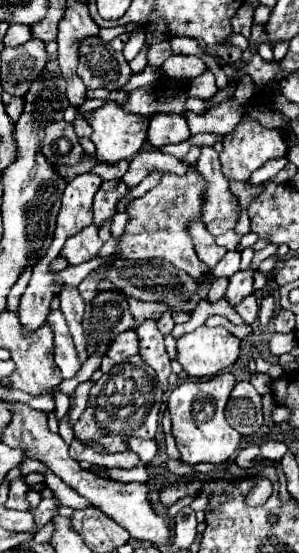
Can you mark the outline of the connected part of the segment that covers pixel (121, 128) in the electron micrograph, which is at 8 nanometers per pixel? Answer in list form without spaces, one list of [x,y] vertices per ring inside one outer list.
[[[105,101],[99,109],[93,109],[87,121],[93,127],[91,141],[95,143],[97,157],[103,161],[121,161],[137,155],[145,143],[147,129],[149,129],[149,117],[139,117],[137,113],[125,111],[117,101]]]

